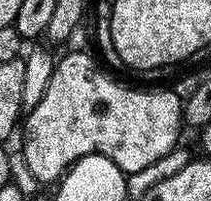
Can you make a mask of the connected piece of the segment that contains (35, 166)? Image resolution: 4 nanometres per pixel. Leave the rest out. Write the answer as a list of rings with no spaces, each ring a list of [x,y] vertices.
[[[68,52],[65,55],[65,58],[61,57],[56,63],[54,76],[50,76],[50,84],[46,87],[46,96],[38,100],[33,110],[27,111],[26,121],[22,126],[24,159],[30,172],[34,172],[34,176],[42,184],[59,183],[68,169],[82,156],[101,154],[114,160],[114,164],[118,164],[125,175],[130,175],[154,164],[154,160],[166,156],[166,152],[178,145],[184,120],[181,95],[176,95],[172,90],[135,90],[132,86],[123,86],[96,67],[91,53]]]

